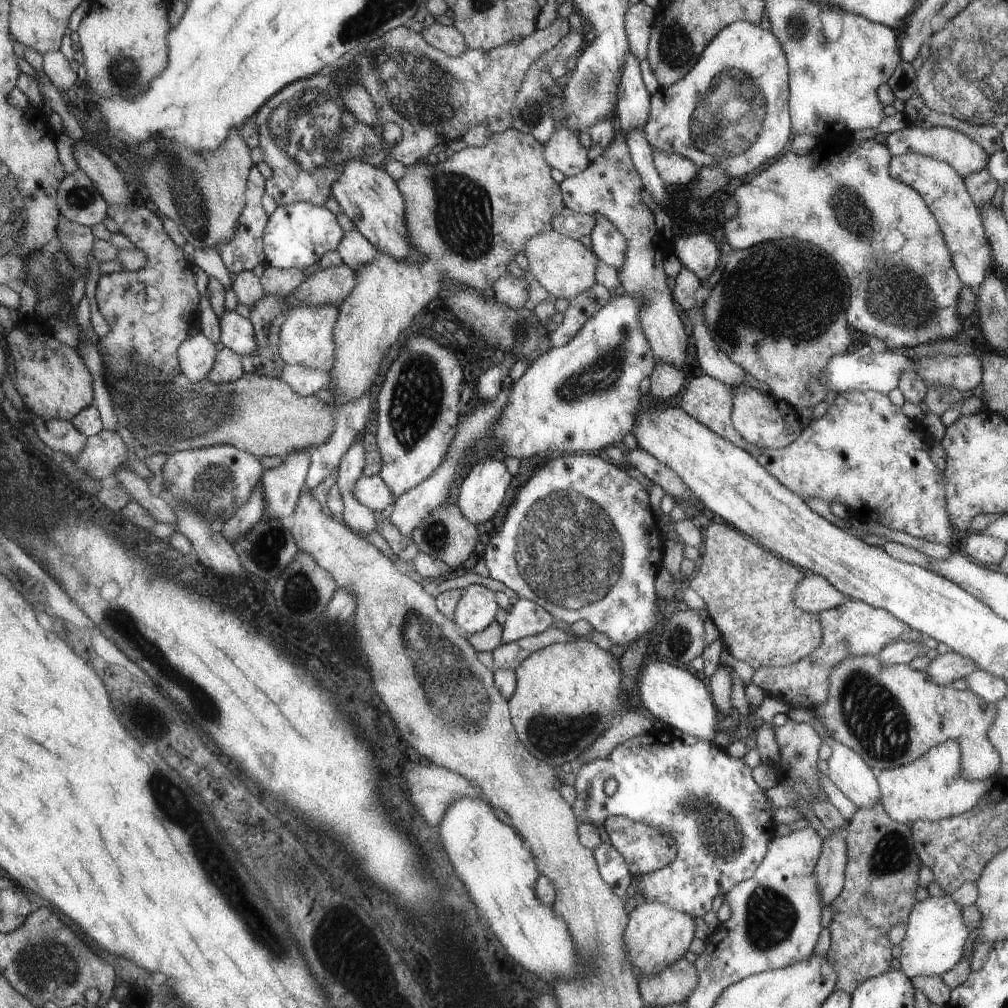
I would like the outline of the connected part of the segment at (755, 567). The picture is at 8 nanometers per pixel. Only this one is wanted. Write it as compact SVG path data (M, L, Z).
M712 524L703 530L704 554L700 570L690 588L701 596L708 606L708 615L716 624L721 634L721 640L726 644L729 653L736 659L747 662L752 668L760 666L786 667L796 664L803 658L809 657L824 640L820 613L809 613L798 608L793 600L793 592L803 579L800 570L792 568L787 560L778 558L758 542L752 542L746 534L726 526L726 524Z

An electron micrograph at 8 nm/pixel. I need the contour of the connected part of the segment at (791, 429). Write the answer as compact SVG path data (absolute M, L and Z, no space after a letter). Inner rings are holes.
M730 386L734 396L733 425L738 434L746 439L749 444L760 448L781 449L790 446L800 436L800 424L796 418L794 408L789 402L776 397L770 390L762 386Z

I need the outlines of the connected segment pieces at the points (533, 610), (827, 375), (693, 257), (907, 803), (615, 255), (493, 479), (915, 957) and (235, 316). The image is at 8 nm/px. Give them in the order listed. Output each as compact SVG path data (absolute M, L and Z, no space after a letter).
M520 598L508 612L508 618L503 624L502 644L520 640L525 636L540 634L550 628L555 621L540 604Z
M864 345L830 358L826 370L822 370L822 382L828 386L828 391L834 390L837 393L870 390L888 395L891 390L899 386L900 376L904 372L915 370L913 355L908 351L887 348L885 352L876 353L870 346Z
M690 234L674 239L674 252L683 266L692 270L701 284L714 272L720 260L716 242L708 234Z
M952 739L908 764L881 770L877 781L880 799L889 817L902 824L912 824L919 820L938 822L964 813L976 806L988 790L1001 785L1001 780L994 777L976 781L962 778L960 747Z
M593 214L596 226L590 232L591 250L608 266L618 271L626 260L626 240L617 226L602 214Z
M488 457L478 461L461 482L457 505L474 525L490 520L502 506L512 482L504 460Z
M951 895L928 896L922 902L918 901L908 917L906 934L900 942L901 971L913 976L942 976L952 970L964 956L964 946L971 930L962 916L963 908L958 908Z
M224 310L218 320L221 330L220 346L228 347L241 356L256 352L258 343L250 319L241 316L236 310Z

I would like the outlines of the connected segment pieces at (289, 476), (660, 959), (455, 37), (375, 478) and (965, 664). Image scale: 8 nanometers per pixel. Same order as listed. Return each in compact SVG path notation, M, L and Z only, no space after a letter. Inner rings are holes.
M302 448L300 452L286 454L282 466L264 470L260 482L266 500L266 517L280 519L293 514L300 494L306 489L306 476L310 466L308 451Z
M644 901L629 914L629 926L625 930L628 962L632 964L635 975L654 976L664 968L678 962L688 952L694 938L696 922L685 912L678 912L668 904Z
M436 21L430 24L428 28L424 27L420 33L425 36L425 40L430 46L453 57L460 56L469 49L461 31L454 27L438 24Z
M379 474L362 475L354 484L354 496L358 502L368 506L374 512L381 512L386 506L392 505L396 499Z
M949 651L932 659L925 672L930 682L946 686L946 684L952 684L952 682L972 674L976 669L978 666L972 658Z

